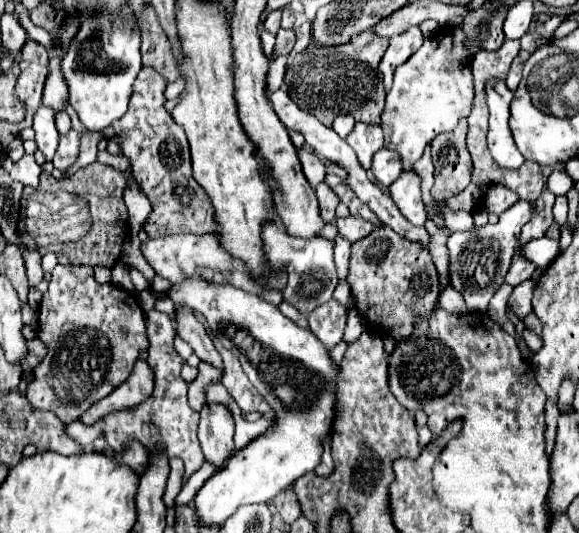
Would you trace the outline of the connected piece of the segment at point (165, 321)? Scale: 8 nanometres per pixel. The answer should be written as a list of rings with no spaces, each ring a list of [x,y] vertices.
[[[151,310],[151,312],[147,312],[145,322],[147,322],[147,334],[149,334],[149,342],[151,342],[147,364],[151,366],[151,370],[155,374],[153,394],[141,406],[137,406],[133,410],[121,410],[117,414],[107,414],[91,426],[85,426],[83,422],[77,420],[77,422],[67,424],[65,428],[67,428],[69,436],[73,436],[77,442],[81,442],[85,446],[85,450],[91,448],[93,440],[103,436],[107,440],[107,444],[113,446],[117,452],[125,452],[129,442],[137,440],[147,448],[149,456],[165,454],[167,458],[181,458],[185,462],[183,484],[187,484],[189,476],[193,472],[197,472],[201,468],[201,464],[205,462],[205,456],[201,452],[199,438],[197,438],[199,414],[187,402],[187,384],[181,378],[183,358],[173,348],[175,324],[173,324],[171,316]]]

